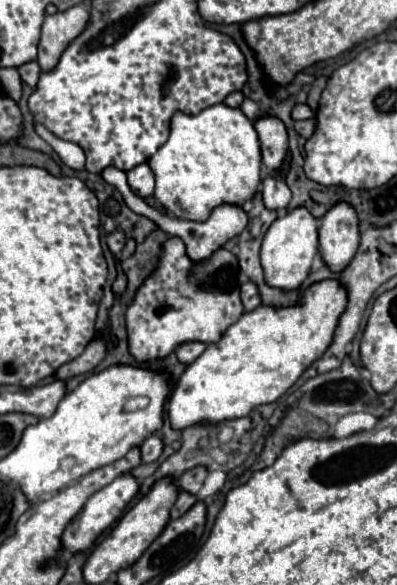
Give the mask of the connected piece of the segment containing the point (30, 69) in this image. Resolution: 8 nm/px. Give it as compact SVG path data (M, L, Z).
M31 60L31 62L21 64L21 66L17 68L17 72L19 72L19 76L21 76L23 82L27 82L31 88L35 88L35 82L39 80L39 72L41 72L41 68L39 68L39 64L37 64L35 60Z

